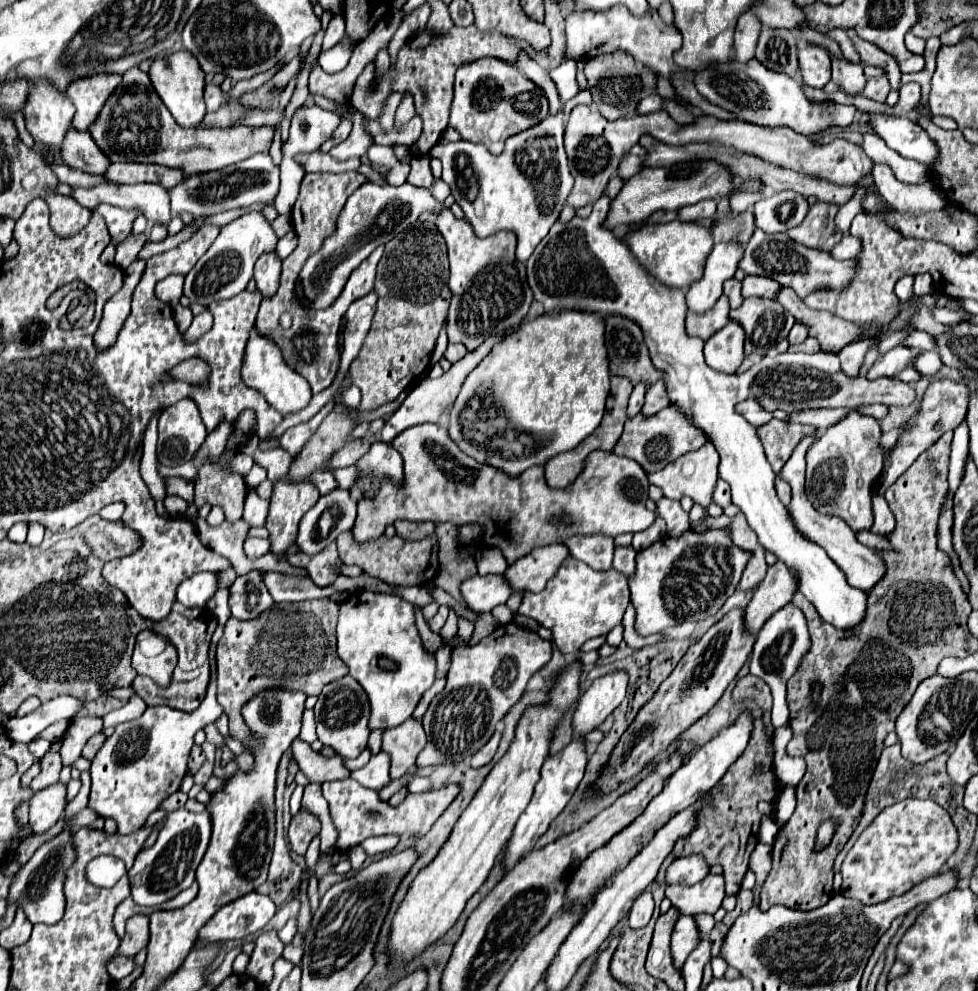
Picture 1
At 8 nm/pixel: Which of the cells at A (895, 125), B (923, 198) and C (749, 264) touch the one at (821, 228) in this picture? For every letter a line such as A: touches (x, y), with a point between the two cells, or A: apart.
A: apart
B: apart
C: touches (805, 245)

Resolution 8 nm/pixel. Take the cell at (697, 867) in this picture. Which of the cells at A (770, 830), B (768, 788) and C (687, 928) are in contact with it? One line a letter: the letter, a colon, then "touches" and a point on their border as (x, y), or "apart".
A: apart
B: touches (696, 853)
C: apart

